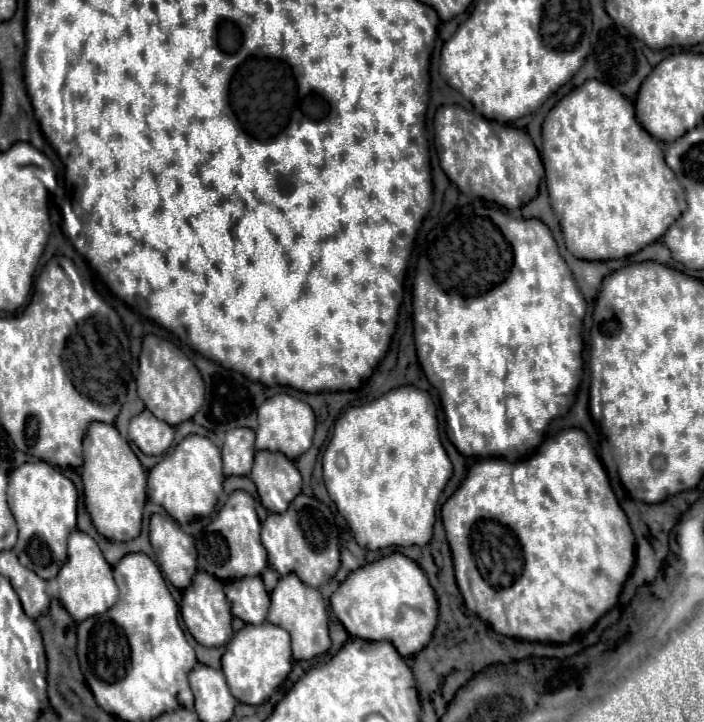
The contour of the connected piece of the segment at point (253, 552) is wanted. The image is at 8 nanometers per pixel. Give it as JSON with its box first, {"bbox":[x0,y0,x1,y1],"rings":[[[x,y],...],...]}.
{"bbox":[196,491,268,581],"rings":[[[234,491],[224,503],[224,507],[218,511],[216,519],[204,529],[196,547],[200,555],[198,567],[222,581],[260,575],[268,561],[266,549],[260,543],[260,521],[254,509],[254,499],[246,491]]]}

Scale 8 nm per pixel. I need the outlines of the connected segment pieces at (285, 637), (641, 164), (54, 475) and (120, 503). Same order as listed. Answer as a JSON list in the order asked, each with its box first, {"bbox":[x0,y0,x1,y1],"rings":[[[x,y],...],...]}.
[{"bbox":[222,623,292,705],"rings":[[[272,623],[246,625],[230,639],[226,655],[222,657],[222,671],[230,693],[246,705],[262,705],[276,687],[288,677],[292,669],[292,651],[290,651],[290,633]]]},{"bbox":[541,81,686,261],"rings":[[[586,81],[584,85],[580,85],[578,89],[574,89],[570,95],[566,95],[546,117],[542,125],[543,146],[541,150],[541,159],[546,169],[546,185],[548,185],[548,193],[550,193],[550,203],[552,209],[556,213],[556,219],[562,227],[564,233],[564,241],[566,241],[566,249],[576,255],[578,259],[586,259],[586,261],[606,261],[606,259],[620,259],[620,257],[628,257],[638,253],[640,249],[644,249],[646,245],[658,241],[666,229],[682,215],[686,201],[684,201],[684,191],[678,185],[678,181],[674,179],[674,173],[670,171],[670,167],[666,167],[660,143],[654,141],[646,131],[642,131],[642,125],[636,121],[634,115],[634,105],[624,99],[618,91],[614,91],[614,87],[606,85],[606,83],[598,83],[598,81]]]},{"bbox":[8,461,78,581],"rings":[[[44,461],[24,463],[10,473],[8,505],[20,531],[14,545],[20,563],[46,581],[54,579],[66,561],[68,533],[76,529],[78,491],[74,483]]]},{"bbox":[82,423,146,541],"rings":[[[92,423],[84,437],[84,465],[82,465],[86,509],[100,535],[110,541],[130,541],[138,537],[142,525],[142,509],[146,503],[146,471],[130,449],[128,441],[120,437],[118,429],[108,423]]]}]

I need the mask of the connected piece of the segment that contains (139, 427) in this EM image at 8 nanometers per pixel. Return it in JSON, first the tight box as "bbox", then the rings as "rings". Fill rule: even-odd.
{"bbox":[128,409,174,457],"rings":[[[144,409],[130,421],[128,437],[144,455],[158,457],[172,445],[174,427],[156,419],[148,409]]]}

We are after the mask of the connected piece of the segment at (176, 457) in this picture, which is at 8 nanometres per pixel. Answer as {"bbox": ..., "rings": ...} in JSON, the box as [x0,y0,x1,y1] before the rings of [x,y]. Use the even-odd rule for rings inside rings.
{"bbox":[148,435,222,523],"rings":[[[200,435],[184,437],[176,449],[166,455],[158,465],[148,473],[148,499],[156,505],[162,505],[170,517],[178,523],[190,523],[200,517],[208,517],[222,493],[222,457],[220,449]]]}

